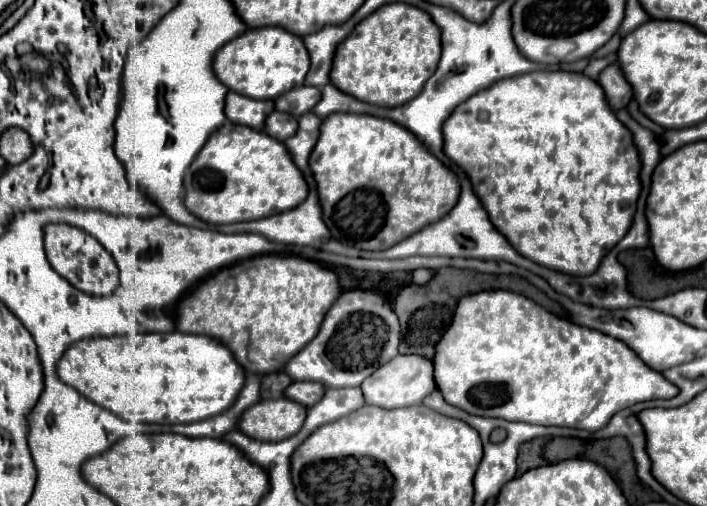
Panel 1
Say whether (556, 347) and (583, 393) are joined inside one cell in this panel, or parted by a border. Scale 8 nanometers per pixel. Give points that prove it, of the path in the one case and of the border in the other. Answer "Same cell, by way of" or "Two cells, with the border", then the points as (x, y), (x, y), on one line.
Same cell, by way of (581, 395)

